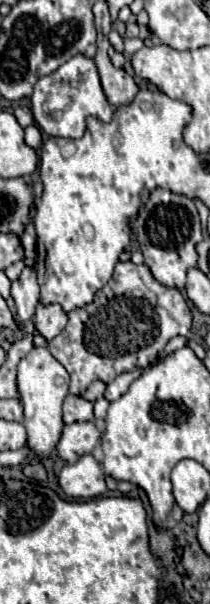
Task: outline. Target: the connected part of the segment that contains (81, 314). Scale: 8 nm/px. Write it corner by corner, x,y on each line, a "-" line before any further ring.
127,260
127,262
117,262
111,280
101,290
97,290
93,302
69,312
69,322
63,328
63,332
59,332
49,342
49,352
69,372
71,378
69,392
83,394
93,380
109,384
123,372
133,372
135,368
149,368
159,360
159,352
173,336
179,334
189,336
189,332
191,332
191,310
185,298
181,296
181,292
177,288
167,288
159,284
145,264
137,266
131,260

